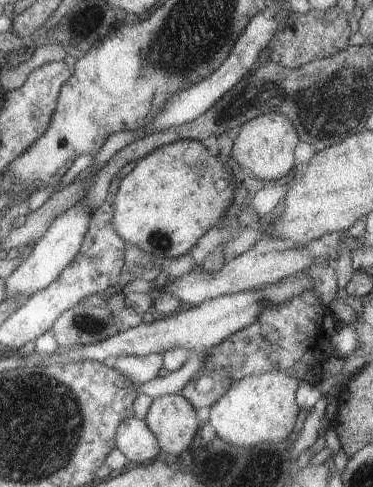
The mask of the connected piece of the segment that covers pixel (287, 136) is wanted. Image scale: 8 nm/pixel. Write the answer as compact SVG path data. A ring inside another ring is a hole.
M262 114L234 131L228 160L248 169L258 180L276 180L285 176L294 165L293 150L299 139L292 123L281 114Z

